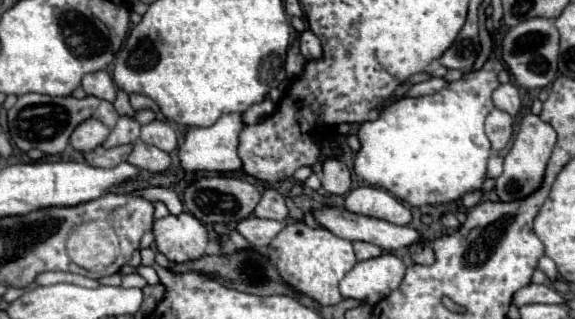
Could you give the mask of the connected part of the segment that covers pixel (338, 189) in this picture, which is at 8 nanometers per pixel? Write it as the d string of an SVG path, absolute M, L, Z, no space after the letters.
M326 157L322 161L322 187L332 195L344 195L350 191L350 185L352 179L348 167L336 157Z

